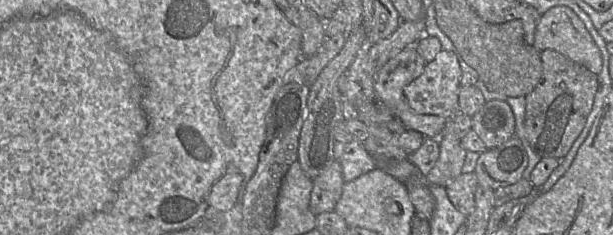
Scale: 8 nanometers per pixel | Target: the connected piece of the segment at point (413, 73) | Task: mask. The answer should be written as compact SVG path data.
M416 45L407 46L395 57L391 58L377 73L374 83L376 96L391 110L394 118L399 119L407 130L415 130L426 138L438 139L444 130L447 119L436 115L420 115L415 113L404 96L404 88L418 78L426 65L418 53Z

